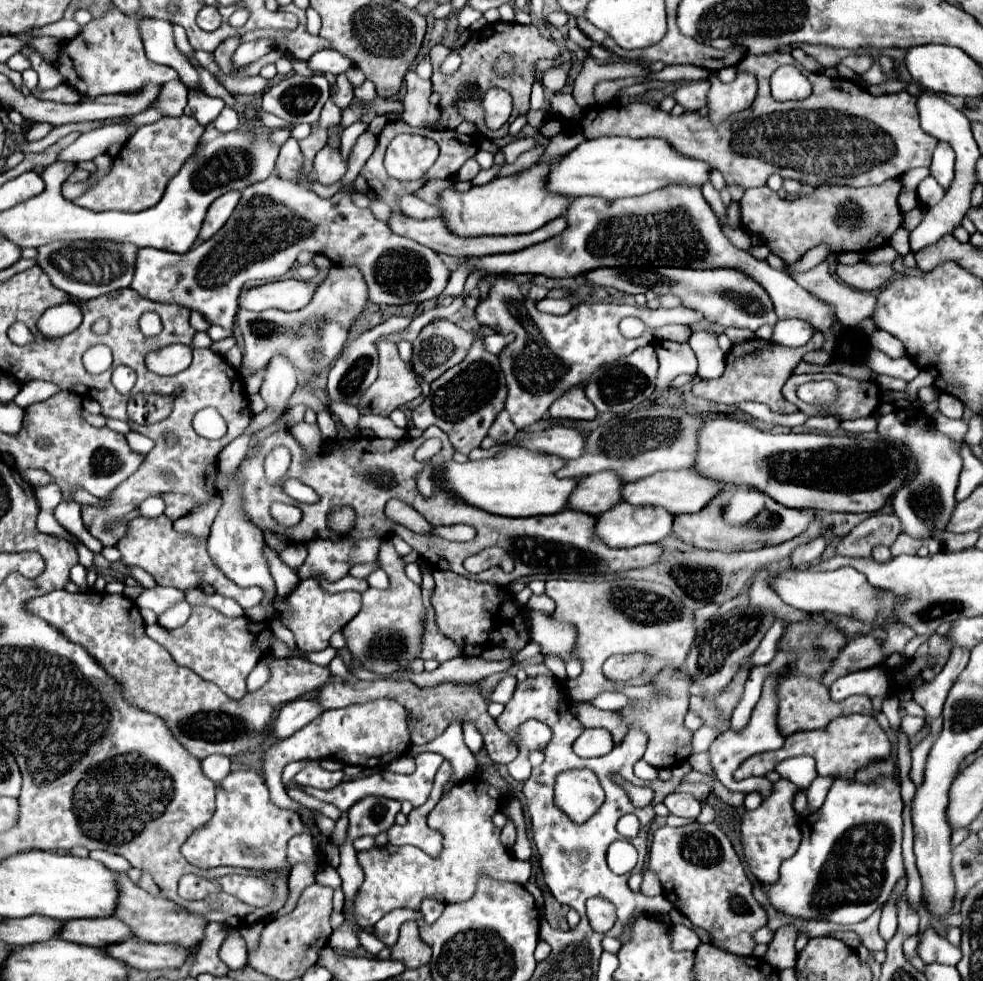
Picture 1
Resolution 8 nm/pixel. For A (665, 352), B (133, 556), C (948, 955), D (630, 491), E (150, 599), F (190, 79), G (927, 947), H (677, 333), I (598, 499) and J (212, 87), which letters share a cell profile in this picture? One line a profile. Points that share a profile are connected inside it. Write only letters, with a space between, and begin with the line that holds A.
A
B
C G
D
E
F
H
I
J

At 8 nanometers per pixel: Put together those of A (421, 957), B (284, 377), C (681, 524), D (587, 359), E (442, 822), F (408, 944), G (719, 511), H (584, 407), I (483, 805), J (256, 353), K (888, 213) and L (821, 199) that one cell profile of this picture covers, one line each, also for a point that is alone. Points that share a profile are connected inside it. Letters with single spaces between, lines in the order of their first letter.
A F
B
C G
D
E I
H
J
K L

